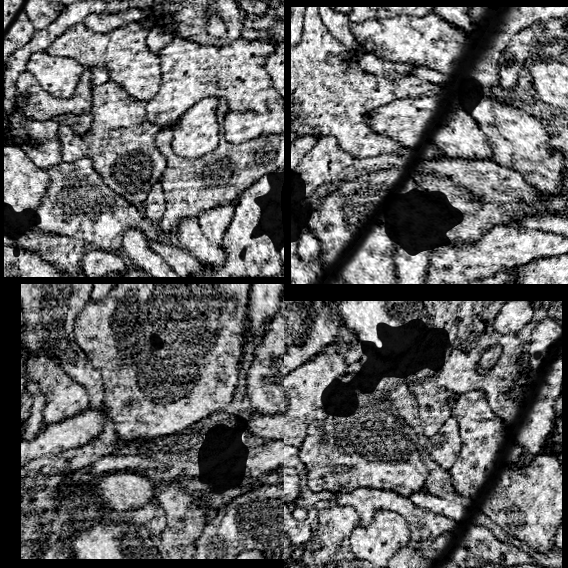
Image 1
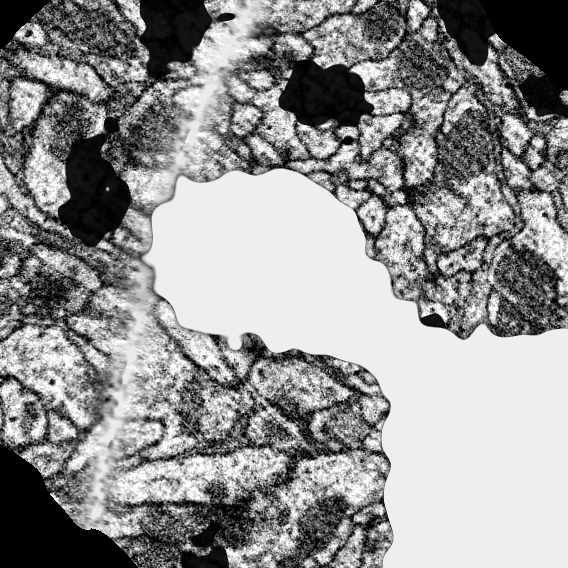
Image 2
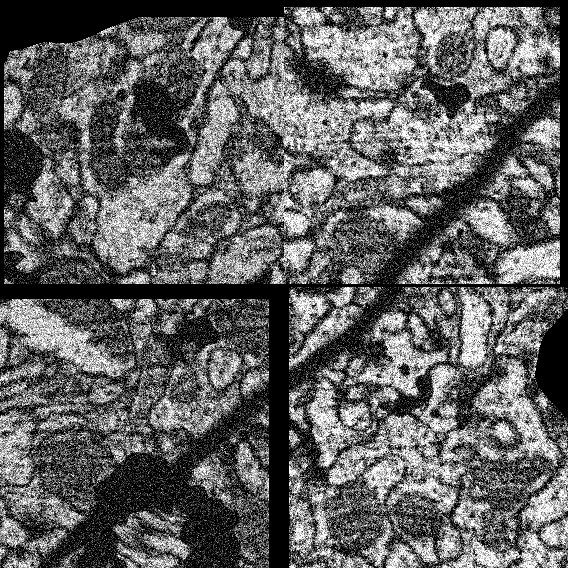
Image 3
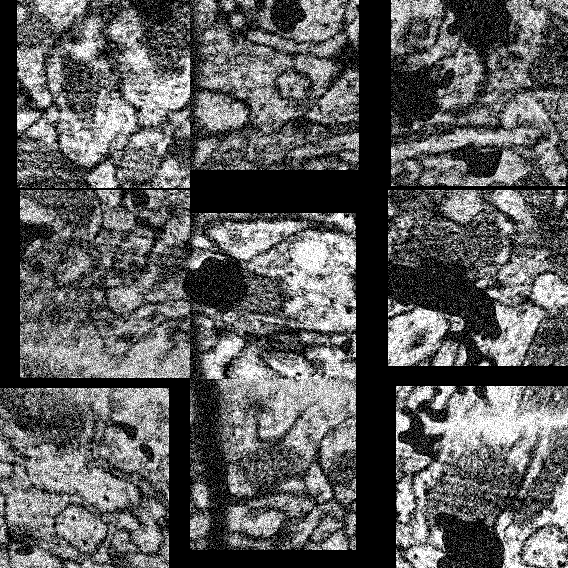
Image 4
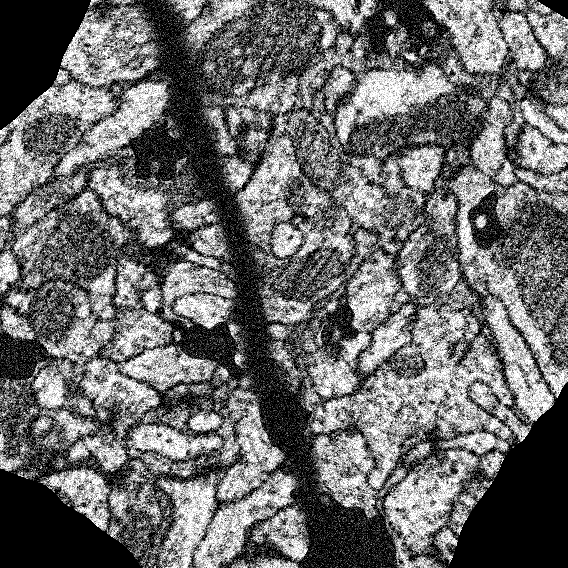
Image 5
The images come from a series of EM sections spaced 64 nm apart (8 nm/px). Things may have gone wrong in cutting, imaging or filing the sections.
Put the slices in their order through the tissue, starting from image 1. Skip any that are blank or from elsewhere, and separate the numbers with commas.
1, 5, 3, 2, 4

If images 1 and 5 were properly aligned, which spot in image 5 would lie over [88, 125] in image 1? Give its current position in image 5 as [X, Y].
[133, 306]

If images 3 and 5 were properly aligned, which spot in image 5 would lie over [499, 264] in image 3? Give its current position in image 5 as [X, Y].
[207, 496]

